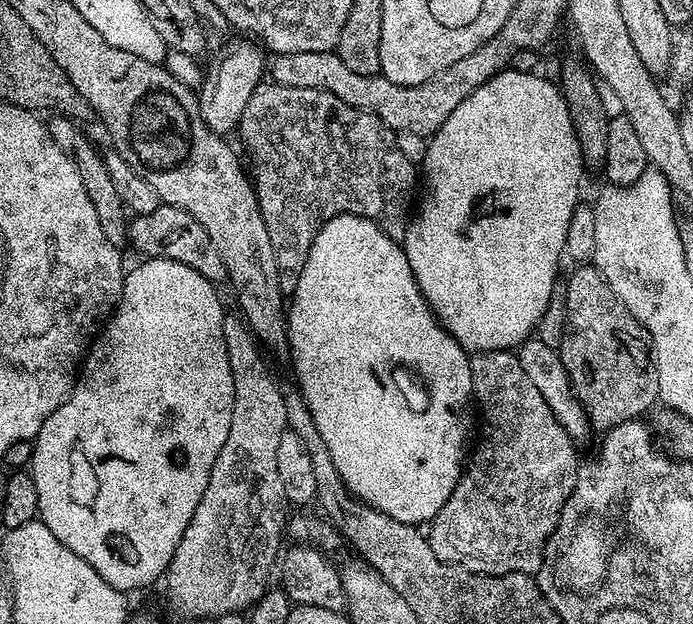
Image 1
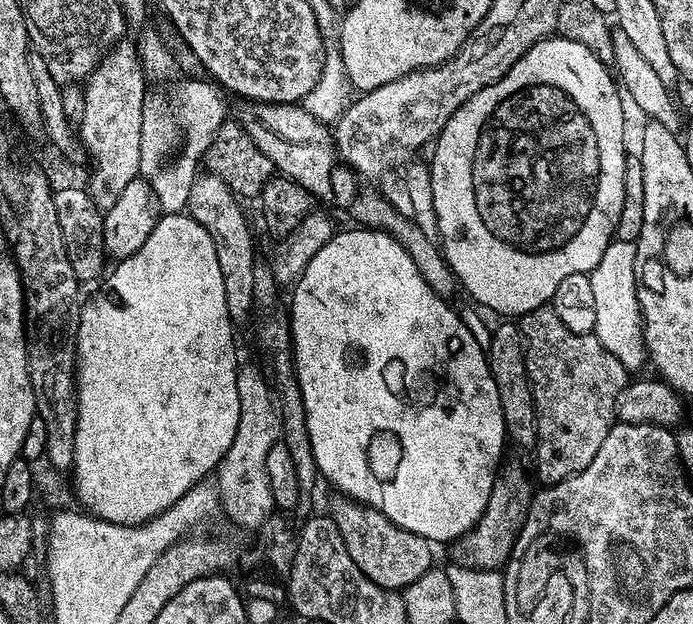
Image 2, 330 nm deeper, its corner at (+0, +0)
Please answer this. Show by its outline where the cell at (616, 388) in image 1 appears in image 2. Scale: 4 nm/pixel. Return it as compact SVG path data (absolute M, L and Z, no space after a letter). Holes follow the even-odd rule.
M551 306L530 310L519 317L518 327L524 340L526 374L536 407L536 476L541 485L557 484L586 470L586 466L594 462L594 454L598 454L602 442L606 442L606 434L616 420L616 399L630 382L630 373L606 346L602 346L602 342L598 342L595 334L583 336L574 334L574 330L566 330L562 318L554 314Z

